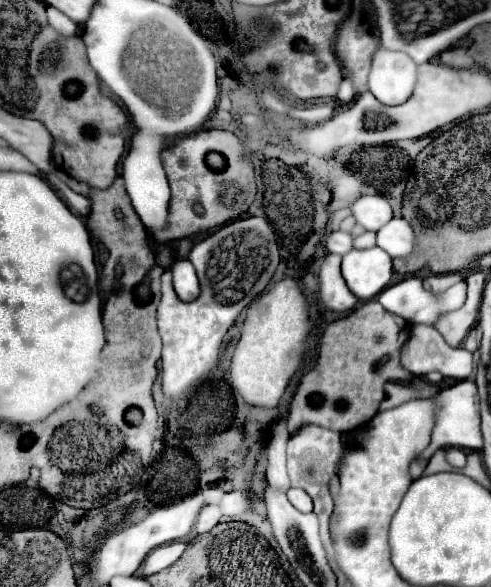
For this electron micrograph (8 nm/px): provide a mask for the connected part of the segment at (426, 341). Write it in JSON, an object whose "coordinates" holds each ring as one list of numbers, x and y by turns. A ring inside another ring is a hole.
{"coordinates":[[414,326,410,338,402,346,402,366,414,376,440,372,442,376,464,380,472,374,472,352,450,348,434,326]]}

